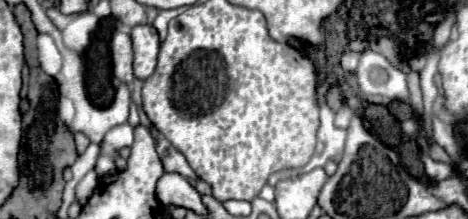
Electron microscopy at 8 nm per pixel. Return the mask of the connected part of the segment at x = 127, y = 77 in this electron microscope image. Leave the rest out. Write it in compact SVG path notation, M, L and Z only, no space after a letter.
M114 34L112 42L110 42L110 50L112 50L114 74L122 82L132 84L134 74L132 74L132 40L130 40L130 34Z

